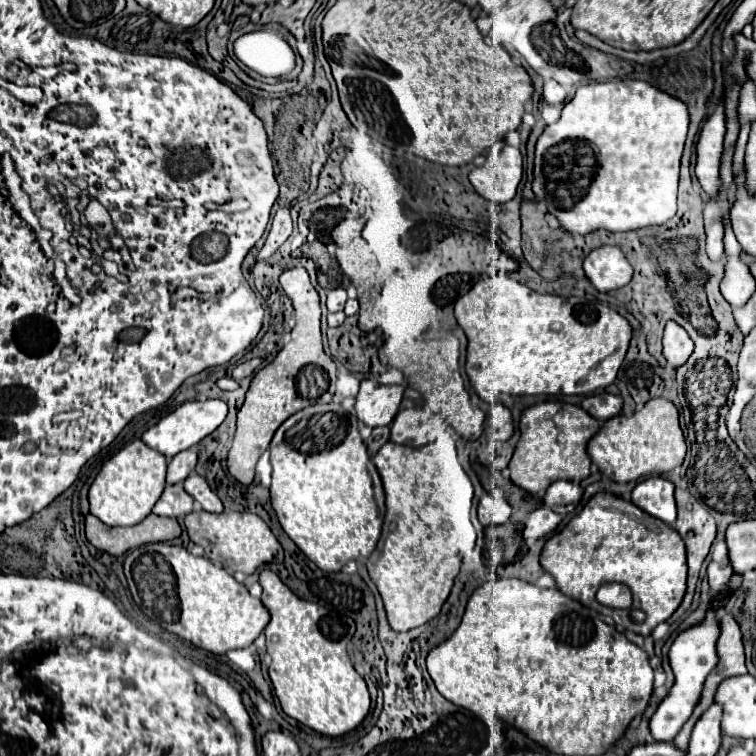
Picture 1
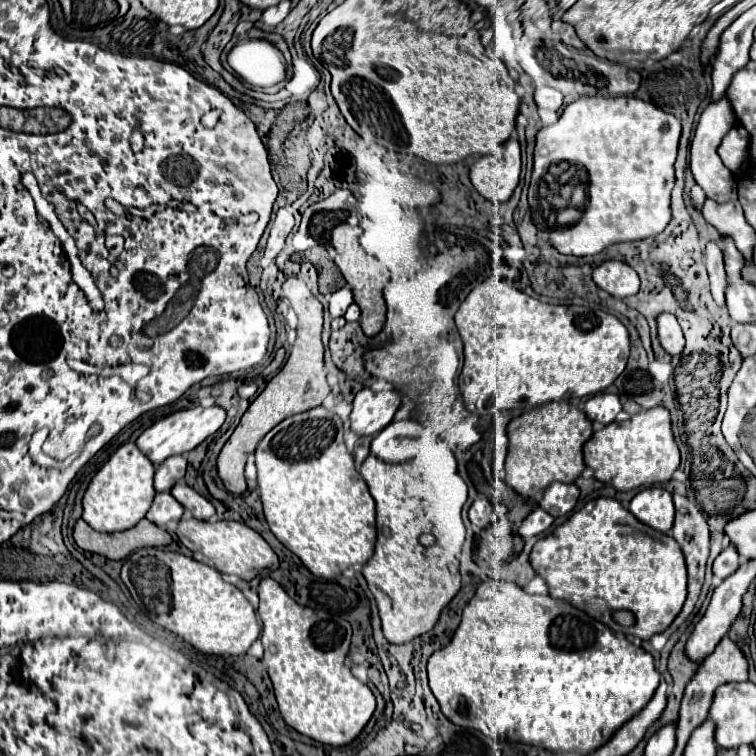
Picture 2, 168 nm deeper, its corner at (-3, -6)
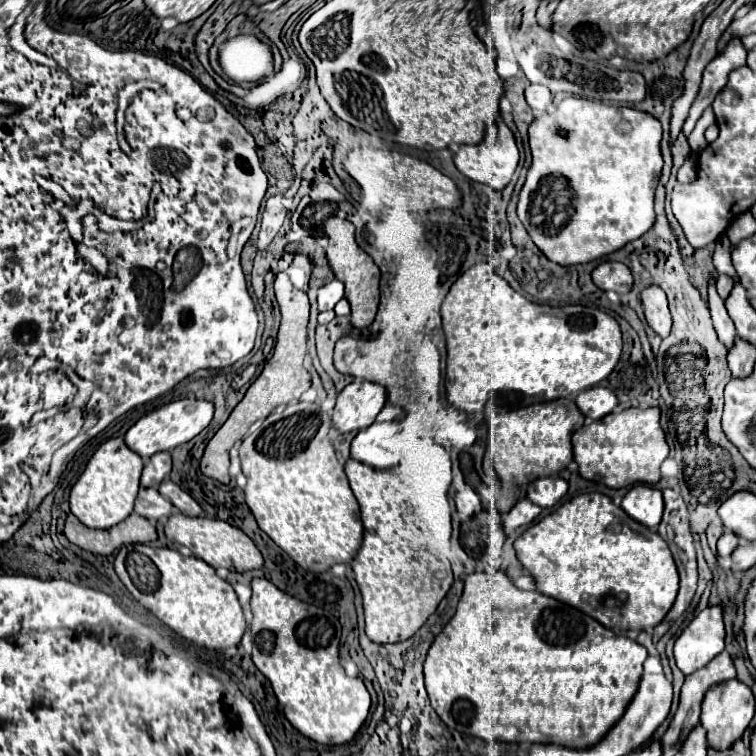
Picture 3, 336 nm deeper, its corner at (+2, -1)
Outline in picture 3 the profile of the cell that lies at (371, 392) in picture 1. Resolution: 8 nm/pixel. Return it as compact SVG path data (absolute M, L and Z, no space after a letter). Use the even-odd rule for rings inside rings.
M373 382L347 384L333 408L333 426L341 434L361 430L373 424L375 416L385 404L385 390Z

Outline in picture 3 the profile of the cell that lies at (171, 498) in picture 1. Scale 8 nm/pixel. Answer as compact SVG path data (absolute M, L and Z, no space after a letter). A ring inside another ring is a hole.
M141 488L135 500L135 512L151 522L157 522L161 518L165 520L167 516L171 516L173 506L155 488Z

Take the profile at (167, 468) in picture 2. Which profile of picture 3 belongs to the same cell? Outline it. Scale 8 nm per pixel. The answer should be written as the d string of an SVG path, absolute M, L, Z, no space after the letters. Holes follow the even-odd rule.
M155 454L147 460L145 468L143 468L143 474L141 474L141 486L147 488L157 488L165 478L167 474L171 472L171 454Z

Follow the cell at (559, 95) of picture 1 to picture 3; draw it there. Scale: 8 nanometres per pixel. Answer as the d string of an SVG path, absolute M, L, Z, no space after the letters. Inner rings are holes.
M531 84L525 90L525 98L527 98L527 102L533 110L541 110L547 104L551 104L551 92L545 86L539 86L539 84Z

